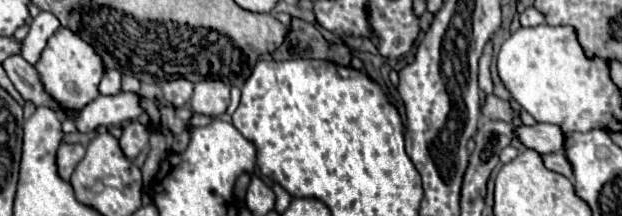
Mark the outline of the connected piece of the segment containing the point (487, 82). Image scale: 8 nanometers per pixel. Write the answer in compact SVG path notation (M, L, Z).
M491 44L485 46L483 50L483 56L479 60L479 88L485 92L485 94L491 94L493 92L493 82L491 82L491 74L489 74L489 60L491 60Z

